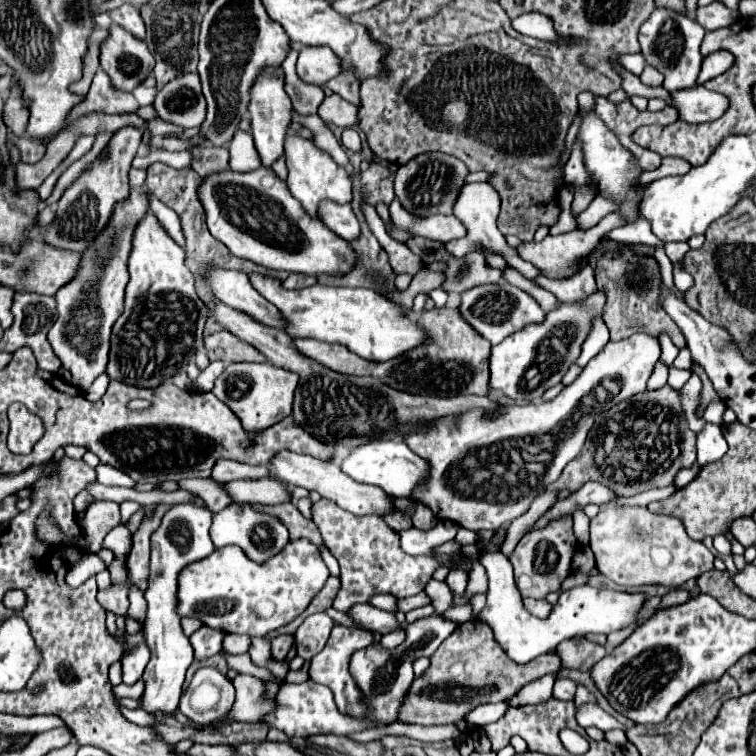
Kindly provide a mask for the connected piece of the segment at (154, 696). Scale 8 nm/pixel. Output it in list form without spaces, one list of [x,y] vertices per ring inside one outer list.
[[[176,504],[162,518],[160,528],[150,538],[150,586],[146,590],[148,600],[148,616],[144,622],[144,640],[150,648],[150,662],[144,670],[146,690],[142,694],[142,708],[148,714],[174,714],[178,708],[178,700],[182,694],[186,668],[192,664],[192,646],[184,636],[180,626],[180,616],[176,612],[176,576],[180,570],[196,560],[202,560],[214,552],[214,544],[210,540],[210,524],[212,512],[206,508],[198,508],[194,504]]]

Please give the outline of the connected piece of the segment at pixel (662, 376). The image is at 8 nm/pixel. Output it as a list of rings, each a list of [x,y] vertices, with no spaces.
[[[657,362],[652,375],[647,382],[647,390],[655,390],[667,384],[669,369],[661,362]]]

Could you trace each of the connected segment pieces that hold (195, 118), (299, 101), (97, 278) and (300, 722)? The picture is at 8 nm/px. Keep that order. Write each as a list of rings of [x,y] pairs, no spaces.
[[[196,72],[178,76],[156,94],[154,110],[164,122],[180,128],[196,128],[206,118],[206,100],[202,96],[200,78]]]
[[[292,50],[282,64],[282,68],[284,68],[284,90],[286,90],[288,98],[292,100],[292,106],[296,112],[314,114],[326,96],[324,96],[324,90],[320,86],[306,84],[304,80],[298,78],[296,60],[298,60],[298,50]]]
[[[132,188],[130,198],[116,206],[106,230],[82,254],[76,278],[56,294],[60,316],[48,332],[48,340],[54,354],[60,358],[62,368],[72,374],[74,386],[80,390],[86,390],[100,374],[106,372],[112,326],[124,312],[124,288],[128,284],[126,264],[132,248],[132,236],[146,212],[148,196],[144,188]]]
[[[306,680],[302,684],[282,684],[276,696],[276,712],[266,716],[264,722],[270,726],[276,726],[278,730],[286,732],[290,738],[308,738],[316,734],[338,734],[338,736],[348,736],[352,732],[362,732],[368,730],[368,720],[354,720],[350,716],[342,716],[334,704],[330,688],[322,684],[314,684],[312,680]]]

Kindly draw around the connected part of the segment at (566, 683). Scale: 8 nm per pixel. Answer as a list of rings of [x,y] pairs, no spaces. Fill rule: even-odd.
[[[558,678],[554,684],[554,698],[558,700],[572,700],[576,692],[576,682],[570,678]]]

